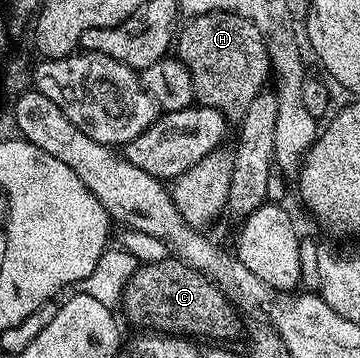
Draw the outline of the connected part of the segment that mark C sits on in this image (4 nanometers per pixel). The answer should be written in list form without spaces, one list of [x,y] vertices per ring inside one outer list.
[[[175,258],[141,263],[126,282],[122,309],[136,330],[151,330],[161,334],[183,334],[188,338],[209,336],[212,342],[236,340],[245,331],[237,305],[224,294],[224,289],[207,276]]]

